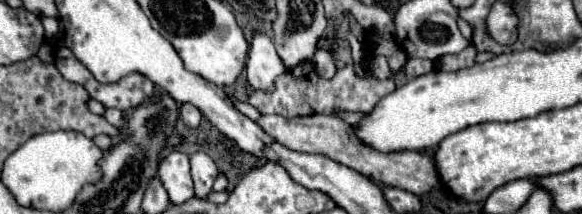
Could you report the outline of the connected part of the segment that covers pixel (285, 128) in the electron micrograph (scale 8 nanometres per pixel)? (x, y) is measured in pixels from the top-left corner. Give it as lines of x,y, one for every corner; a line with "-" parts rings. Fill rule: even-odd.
262,115
256,121
276,143
284,145
290,151
298,153
322,153
330,157
336,163
342,163
370,179
376,179
384,185
392,185
410,193
426,193
430,187
438,185
438,177
434,171
434,161
432,155
422,157
418,151
394,151
394,153
382,153
364,141
356,137
356,129
346,123
340,117
330,117
330,115
312,115
312,117
294,117
286,119
282,115

